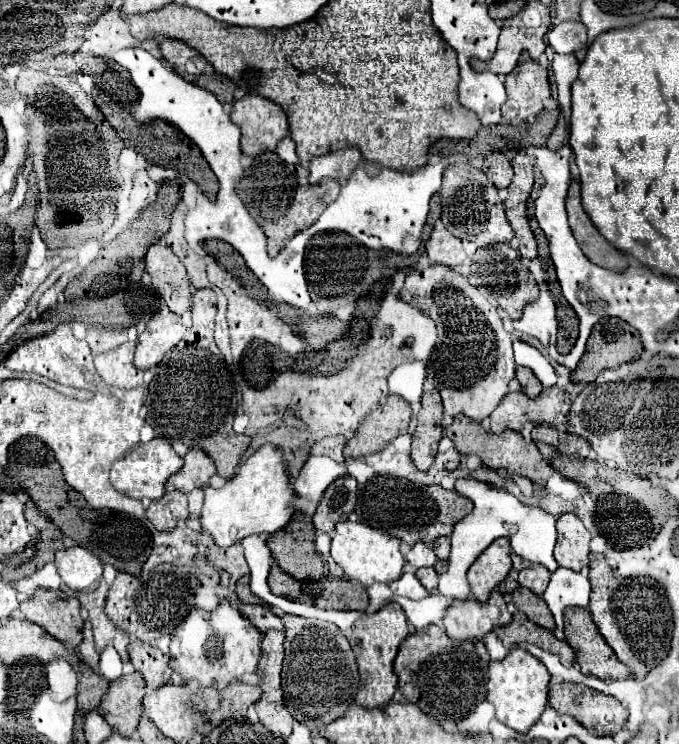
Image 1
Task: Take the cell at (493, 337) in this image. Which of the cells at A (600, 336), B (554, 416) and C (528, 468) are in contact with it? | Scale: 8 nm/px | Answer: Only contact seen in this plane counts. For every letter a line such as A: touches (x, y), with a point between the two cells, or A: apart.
A: apart
B: touches (498, 404)
C: touches (468, 418)

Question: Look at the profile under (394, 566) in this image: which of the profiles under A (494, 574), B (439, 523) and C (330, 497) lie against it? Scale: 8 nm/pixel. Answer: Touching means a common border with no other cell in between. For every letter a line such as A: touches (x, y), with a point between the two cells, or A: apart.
A: apart
B: touches (380, 529)
C: touches (336, 524)

